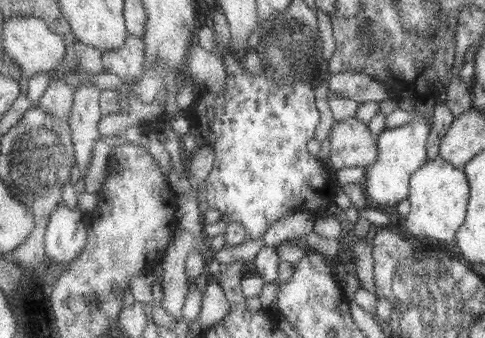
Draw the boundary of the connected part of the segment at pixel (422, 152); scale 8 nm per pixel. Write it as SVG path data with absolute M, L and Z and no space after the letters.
M419 107L420 117L416 117L410 124L401 127L387 128L378 138L378 162L374 166L366 168L365 179L362 184L365 186L366 195L375 204L386 204L395 206L398 202L406 200L410 196L410 180L413 174L428 162L429 138L432 132L432 125L424 117L428 113L426 107Z

